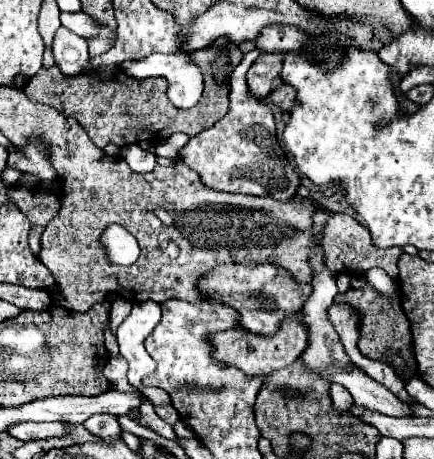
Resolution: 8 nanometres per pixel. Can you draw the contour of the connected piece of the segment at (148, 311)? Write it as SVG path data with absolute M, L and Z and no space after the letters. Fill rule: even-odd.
M155 301L135 303L129 317L119 325L119 331L117 331L119 351L129 361L127 379L137 389L141 389L143 385L141 381L135 383L135 379L143 379L147 377L147 373L155 371L155 361L151 361L151 357L145 353L143 341L155 329L159 319L161 319L159 303Z

